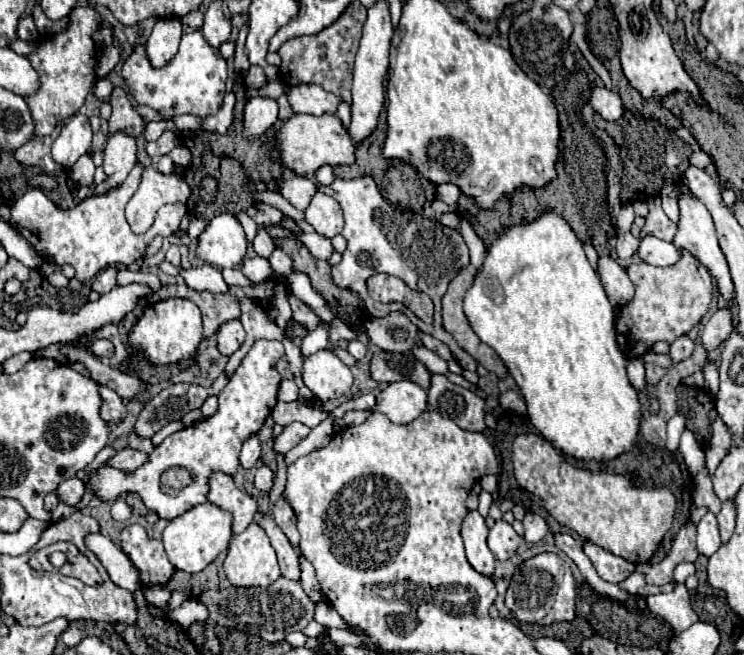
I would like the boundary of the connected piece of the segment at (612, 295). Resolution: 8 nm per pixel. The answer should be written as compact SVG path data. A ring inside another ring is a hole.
M601 255L597 267L599 267L599 279L605 287L605 293L609 295L609 301L613 305L625 305L635 293L635 287L629 281L625 269L609 255Z

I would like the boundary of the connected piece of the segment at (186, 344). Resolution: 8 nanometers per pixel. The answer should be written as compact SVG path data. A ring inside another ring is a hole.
M165 299L145 309L143 319L137 321L133 327L129 341L135 349L141 349L143 355L155 365L169 365L183 359L197 361L199 343L203 339L203 321L201 311L195 303L187 299Z

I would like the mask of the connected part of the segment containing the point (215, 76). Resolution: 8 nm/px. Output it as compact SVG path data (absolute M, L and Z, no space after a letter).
M201 31L185 33L179 45L179 53L175 59L171 59L169 65L155 69L149 63L145 63L143 47L137 47L133 55L123 63L123 79L129 85L129 91L133 93L135 101L139 105L147 105L161 115L197 115L205 117L215 113L225 95L225 79L227 79L227 63L217 55L217 49L207 45Z

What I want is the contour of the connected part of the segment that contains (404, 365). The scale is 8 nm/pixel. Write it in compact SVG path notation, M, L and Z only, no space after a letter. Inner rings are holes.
M381 351L377 355L373 355L371 359L371 377L377 381L401 381L401 379L409 379L417 385L421 385L423 389L429 389L431 385L431 373L429 369L417 361L411 353L387 353Z

